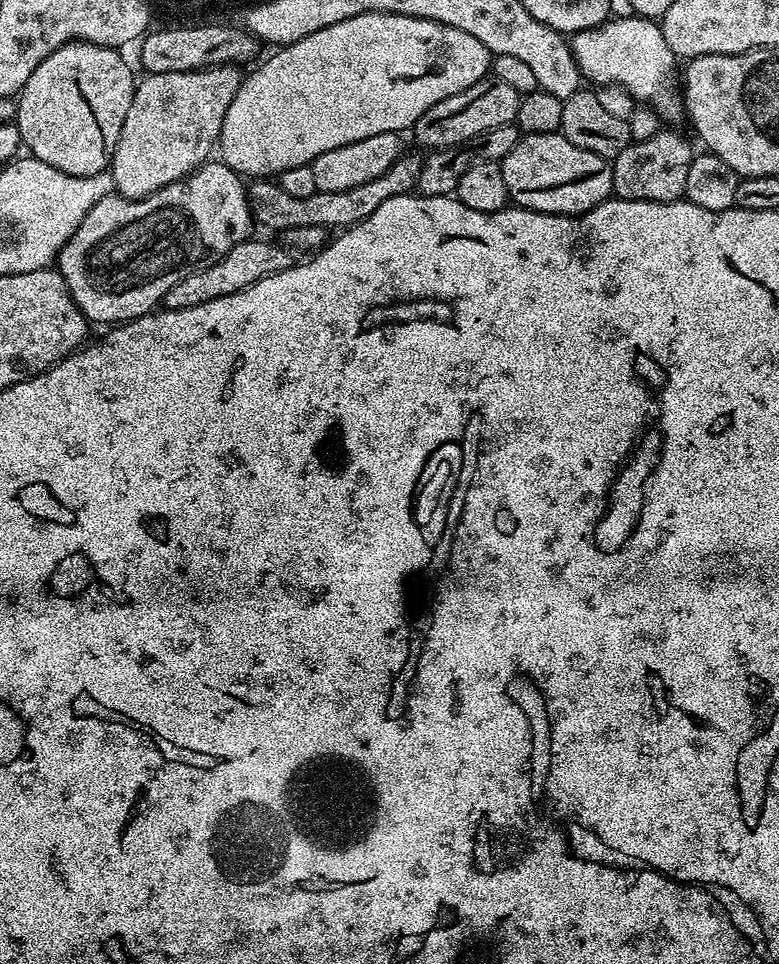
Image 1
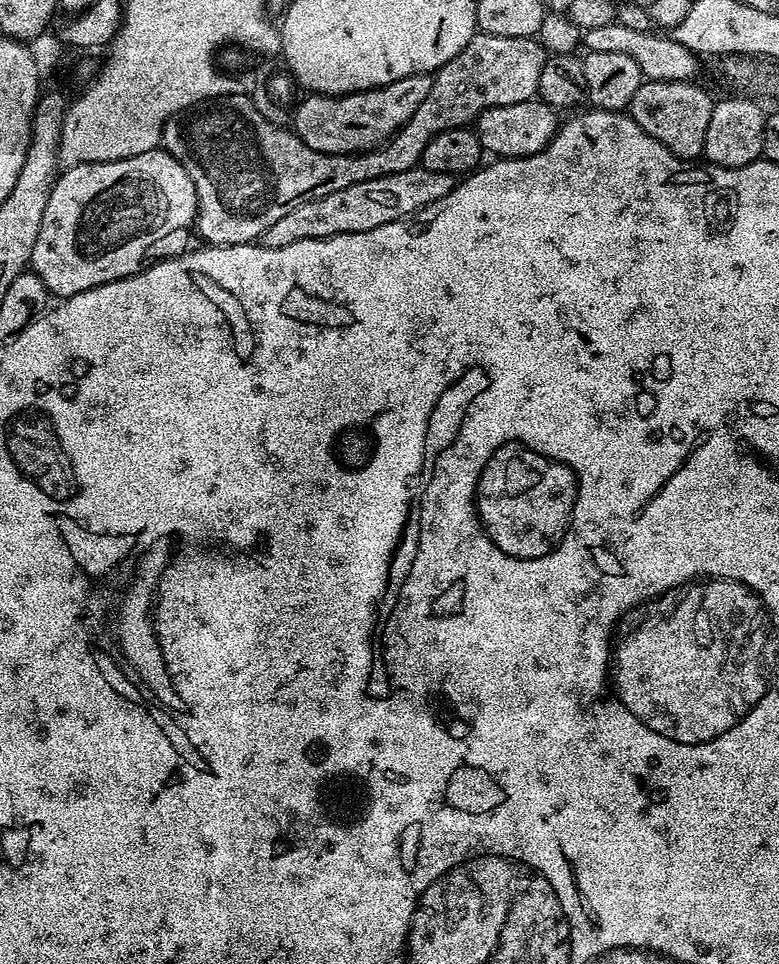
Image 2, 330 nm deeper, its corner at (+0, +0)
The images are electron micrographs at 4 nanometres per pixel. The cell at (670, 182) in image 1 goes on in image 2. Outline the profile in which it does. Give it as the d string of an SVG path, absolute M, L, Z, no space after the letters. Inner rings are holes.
M644 80L638 90L634 90L634 98L630 105L630 115L638 126L650 138L662 142L666 150L670 150L678 159L689 162L695 161L704 155L704 143L706 142L706 129L710 127L710 114L712 113L713 97L708 97L708 92L704 88L699 88L696 82L686 80Z

